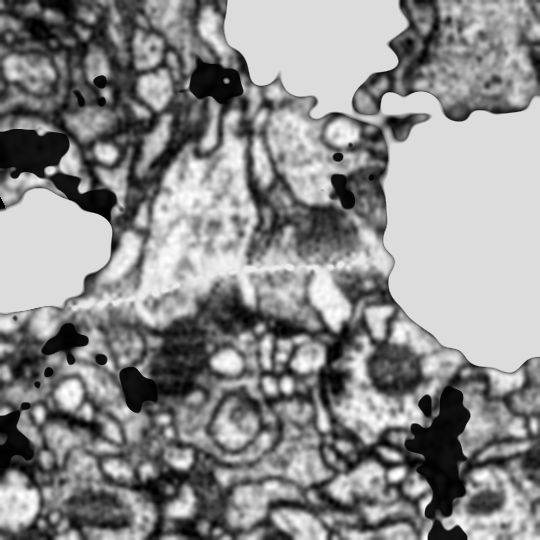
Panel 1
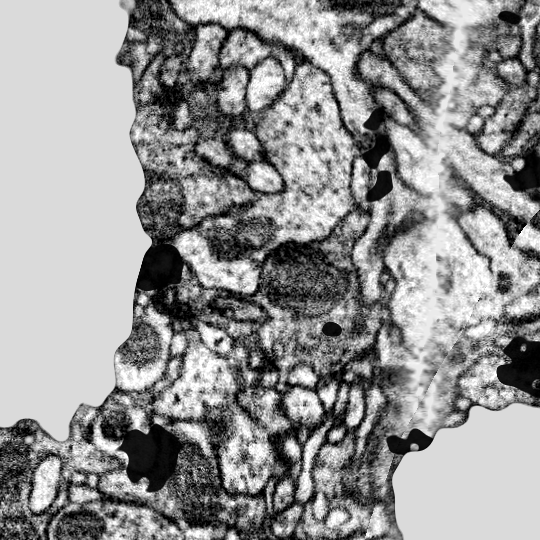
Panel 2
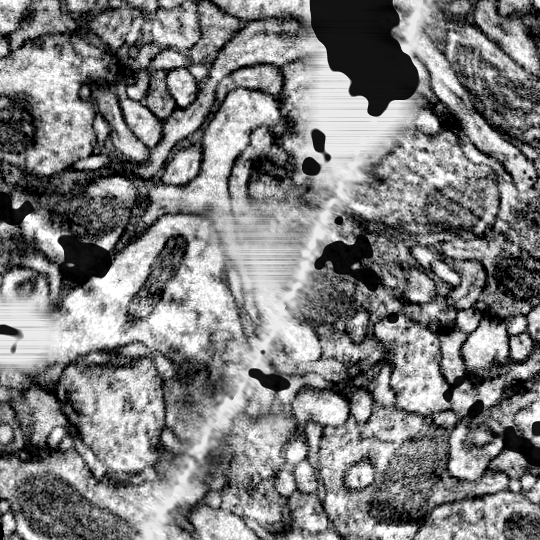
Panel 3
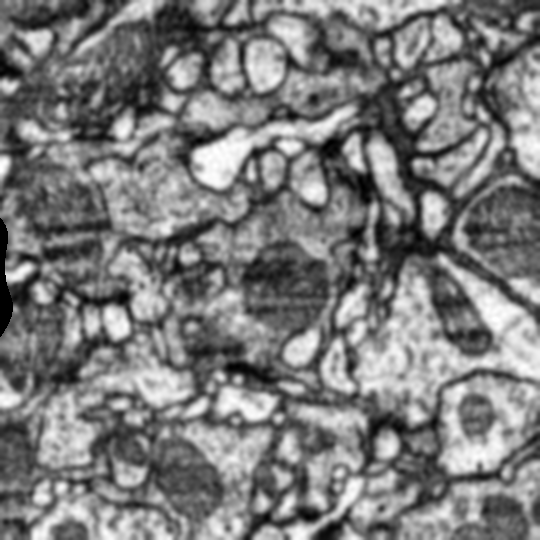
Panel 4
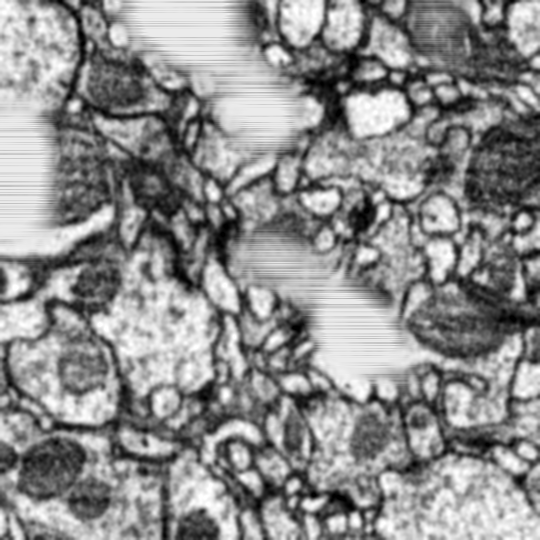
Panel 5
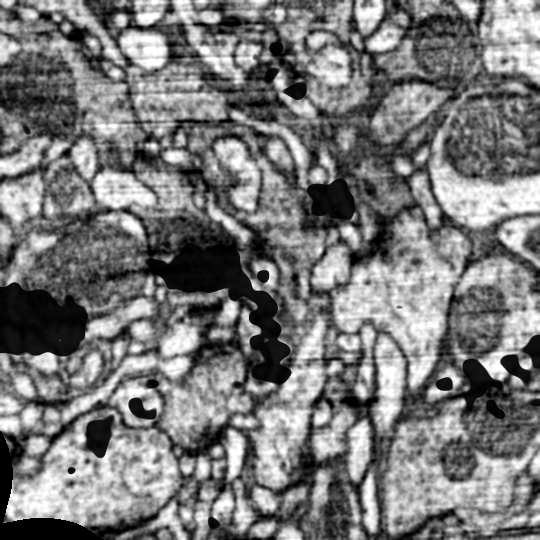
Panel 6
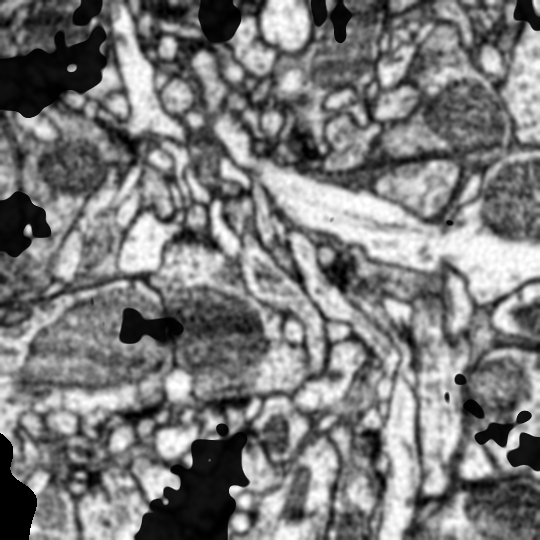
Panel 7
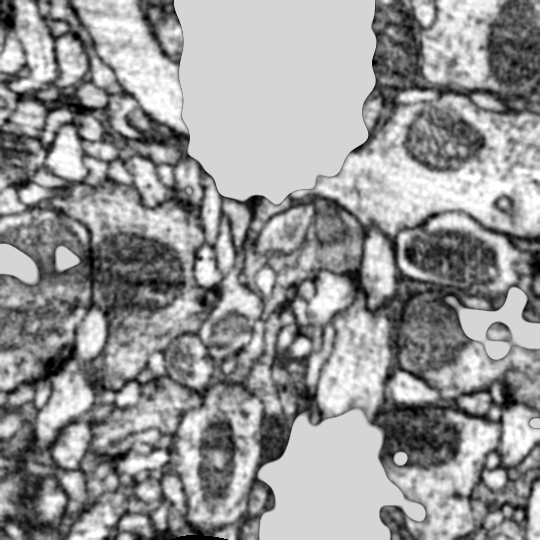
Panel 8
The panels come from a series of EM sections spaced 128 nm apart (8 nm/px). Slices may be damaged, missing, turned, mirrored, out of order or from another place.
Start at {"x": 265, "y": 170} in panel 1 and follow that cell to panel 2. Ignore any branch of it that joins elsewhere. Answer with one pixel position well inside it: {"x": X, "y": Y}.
{"x": 359, "y": 186}

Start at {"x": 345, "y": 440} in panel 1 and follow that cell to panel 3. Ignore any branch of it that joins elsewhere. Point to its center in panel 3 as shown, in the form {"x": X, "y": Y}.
{"x": 305, "y": 480}

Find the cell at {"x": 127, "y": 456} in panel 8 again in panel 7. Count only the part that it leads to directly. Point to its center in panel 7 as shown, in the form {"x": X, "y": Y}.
{"x": 242, "y": 521}

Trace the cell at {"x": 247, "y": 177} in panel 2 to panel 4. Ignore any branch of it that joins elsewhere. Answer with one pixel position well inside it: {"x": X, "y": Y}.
{"x": 216, "y": 163}

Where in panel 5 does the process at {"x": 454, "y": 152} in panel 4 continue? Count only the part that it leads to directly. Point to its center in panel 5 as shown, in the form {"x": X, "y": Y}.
{"x": 146, "y": 138}

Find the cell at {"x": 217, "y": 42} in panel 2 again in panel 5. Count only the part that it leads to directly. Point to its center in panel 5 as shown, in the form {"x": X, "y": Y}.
{"x": 391, "y": 46}

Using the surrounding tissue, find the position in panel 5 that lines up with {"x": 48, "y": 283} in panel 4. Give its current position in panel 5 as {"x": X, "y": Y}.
{"x": 511, "y": 246}

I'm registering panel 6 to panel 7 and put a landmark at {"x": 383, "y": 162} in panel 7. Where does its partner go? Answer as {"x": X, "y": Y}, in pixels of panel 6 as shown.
{"x": 367, "y": 85}

